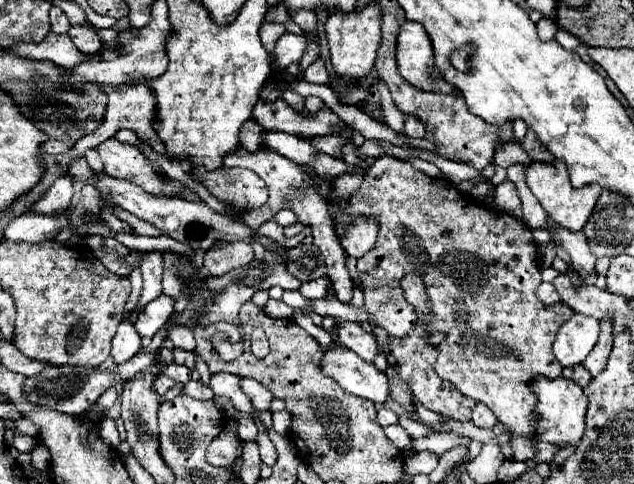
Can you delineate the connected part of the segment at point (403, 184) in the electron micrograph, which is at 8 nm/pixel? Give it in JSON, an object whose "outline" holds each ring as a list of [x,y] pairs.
{"outline":[[[382,156],[366,168],[362,188],[354,192],[348,200],[334,198],[334,184],[326,178],[320,178],[314,168],[308,168],[312,178],[312,188],[328,202],[332,210],[332,226],[336,236],[342,236],[354,218],[374,218],[378,222],[376,246],[356,260],[358,278],[364,290],[364,308],[372,318],[372,328],[380,326],[392,338],[406,336],[418,322],[412,306],[404,302],[400,280],[404,274],[412,272],[424,280],[428,296],[434,304],[434,320],[428,330],[442,330],[446,338],[440,342],[440,356],[436,360],[436,374],[452,382],[464,396],[484,402],[512,434],[514,460],[534,458],[532,436],[534,436],[534,396],[528,388],[528,382],[534,376],[558,378],[562,366],[552,352],[556,332],[574,316],[574,310],[568,304],[544,304],[536,298],[536,282],[540,280],[540,256],[534,236],[526,224],[520,220],[502,214],[498,210],[486,208],[476,198],[454,188],[448,180],[430,178],[424,172],[416,170],[410,162]]]}

